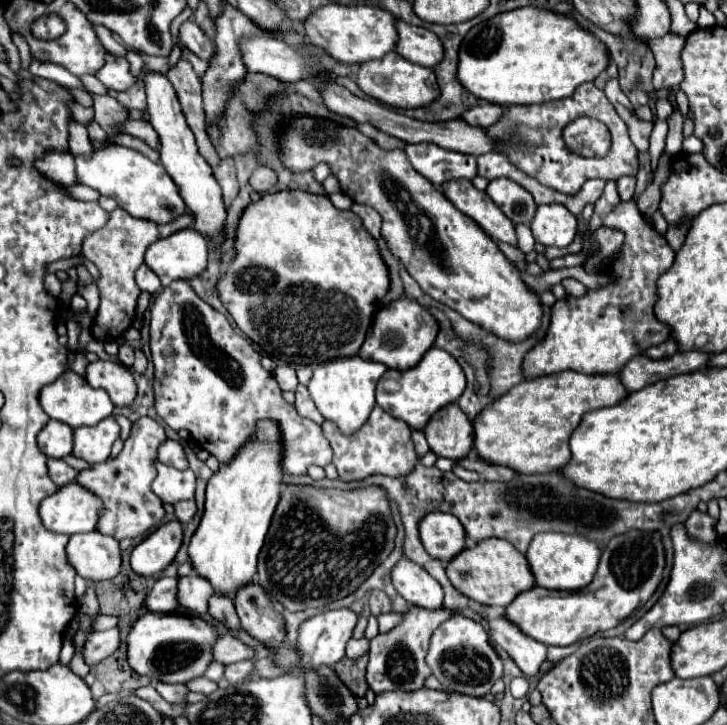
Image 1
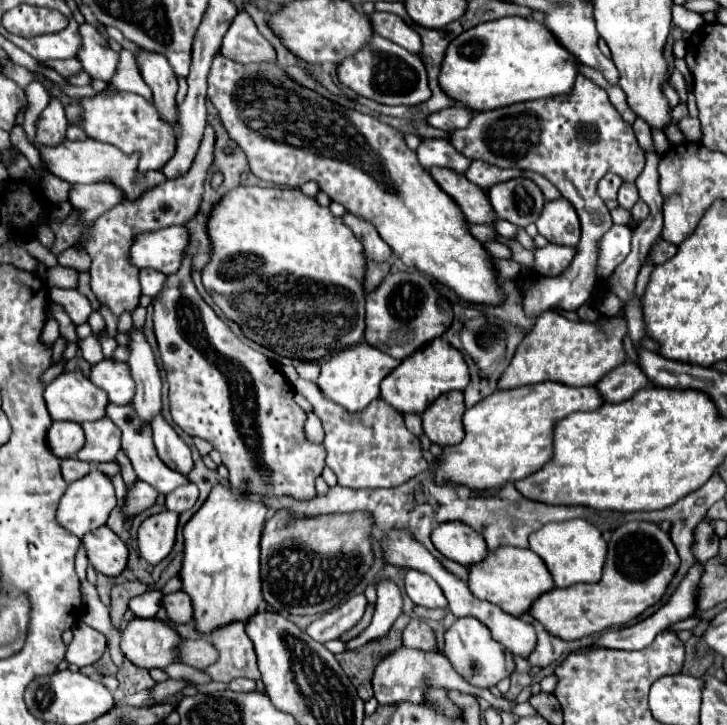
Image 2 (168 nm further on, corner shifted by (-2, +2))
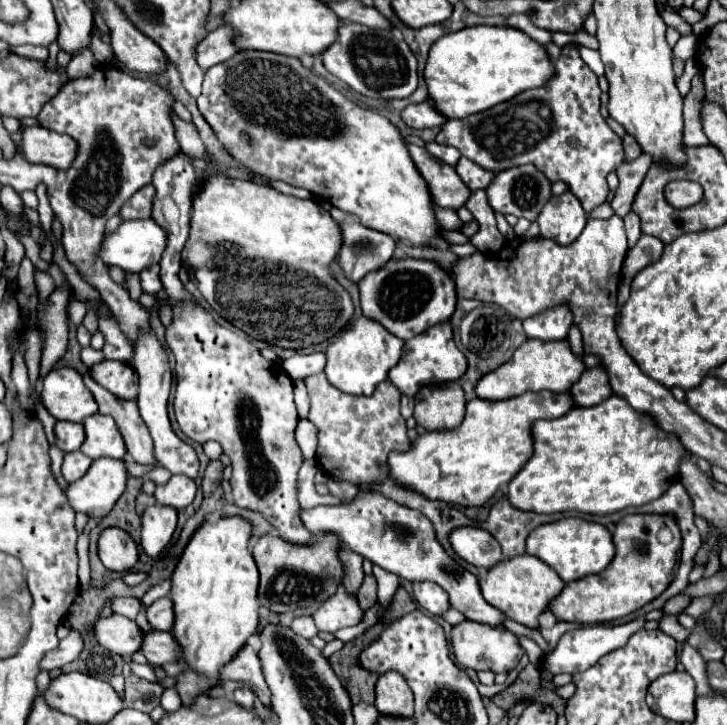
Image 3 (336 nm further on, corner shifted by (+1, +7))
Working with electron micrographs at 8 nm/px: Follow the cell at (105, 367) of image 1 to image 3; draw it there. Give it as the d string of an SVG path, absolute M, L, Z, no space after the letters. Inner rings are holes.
M101 361L91 367L89 375L95 383L111 391L121 399L135 399L137 397L137 373L129 363L121 361Z

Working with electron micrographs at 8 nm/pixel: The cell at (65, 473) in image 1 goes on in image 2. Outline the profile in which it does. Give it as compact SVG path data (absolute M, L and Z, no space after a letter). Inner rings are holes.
M66 458L62 460L62 476L66 482L74 482L80 480L82 476L86 476L92 470L92 464L76 460L76 458Z

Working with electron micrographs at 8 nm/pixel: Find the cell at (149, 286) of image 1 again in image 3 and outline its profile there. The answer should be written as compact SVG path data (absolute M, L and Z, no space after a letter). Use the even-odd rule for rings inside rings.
M153 265L153 267L147 267L139 273L139 281L141 281L141 287L145 293L159 293L161 291L161 281L159 281L159 265Z

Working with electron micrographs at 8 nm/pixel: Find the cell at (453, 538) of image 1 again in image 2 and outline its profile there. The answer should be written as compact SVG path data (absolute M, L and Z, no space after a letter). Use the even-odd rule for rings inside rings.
M444 522L432 532L434 546L450 560L472 566L488 556L484 538L460 522Z

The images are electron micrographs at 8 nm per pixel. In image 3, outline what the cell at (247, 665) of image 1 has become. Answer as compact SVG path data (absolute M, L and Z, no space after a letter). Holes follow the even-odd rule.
M235 689L233 699L235 699L237 703L241 703L243 707L251 707L251 705L253 705L255 695L253 695L253 691L251 691L251 689Z

